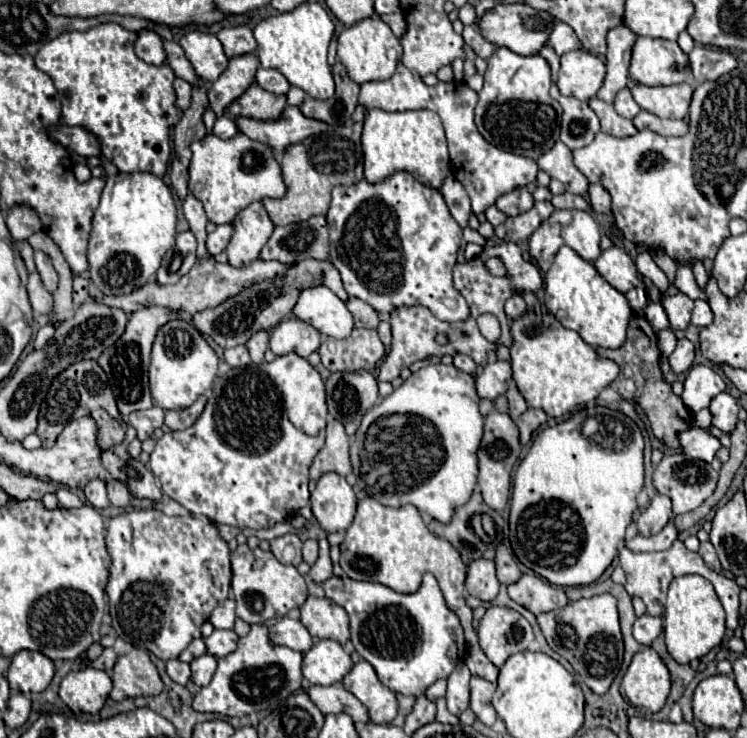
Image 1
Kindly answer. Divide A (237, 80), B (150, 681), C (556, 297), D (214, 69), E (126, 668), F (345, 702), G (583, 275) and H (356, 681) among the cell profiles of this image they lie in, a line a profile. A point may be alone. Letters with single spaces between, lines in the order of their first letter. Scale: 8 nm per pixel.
A
B E
C G
D
F
H

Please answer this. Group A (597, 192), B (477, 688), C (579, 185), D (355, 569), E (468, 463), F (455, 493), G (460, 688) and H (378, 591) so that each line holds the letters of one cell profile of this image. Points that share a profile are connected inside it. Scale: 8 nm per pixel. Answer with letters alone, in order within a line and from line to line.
A
B
C
D
E F
G
H

